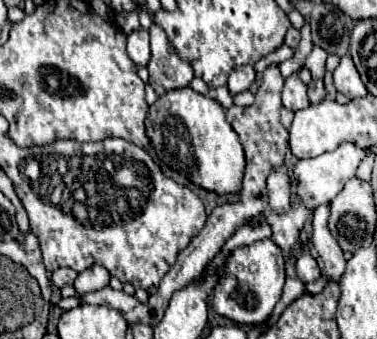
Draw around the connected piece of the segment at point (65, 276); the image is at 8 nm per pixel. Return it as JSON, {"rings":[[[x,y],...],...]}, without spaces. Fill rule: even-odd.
{"rings":[[[60,267],[60,269],[56,269],[54,273],[52,273],[52,283],[56,285],[56,287],[64,287],[64,285],[72,285],[74,283],[74,279],[76,279],[76,271],[74,269],[70,269],[70,267]]]}

